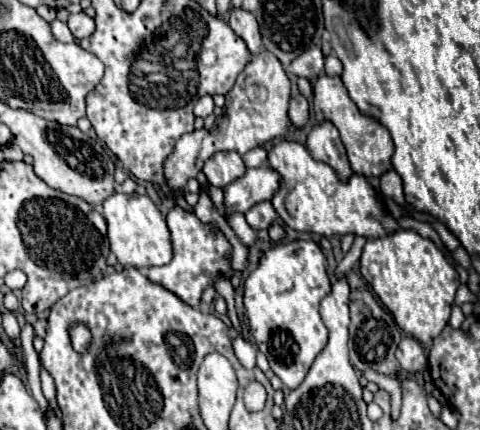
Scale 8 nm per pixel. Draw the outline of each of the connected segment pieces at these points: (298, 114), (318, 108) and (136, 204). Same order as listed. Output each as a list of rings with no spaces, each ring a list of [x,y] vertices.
[[[301,93],[291,97],[289,117],[291,117],[293,125],[297,125],[297,127],[303,127],[307,123],[307,119],[309,119],[309,103],[307,103],[307,99]]]
[[[321,75],[317,83],[313,85],[313,111],[315,125],[321,125],[323,121],[331,121],[339,133],[341,141],[347,149],[347,157],[351,163],[353,173],[363,177],[379,177],[387,169],[391,169],[391,155],[393,155],[393,139],[389,131],[375,123],[371,117],[365,117],[359,113],[357,105],[347,95],[347,89],[343,87],[341,77],[327,77]]]
[[[115,193],[111,199],[107,199],[101,207],[103,217],[107,219],[109,227],[109,243],[111,251],[115,253],[117,261],[123,267],[137,267],[137,269],[149,269],[155,265],[167,265],[173,259],[173,245],[171,245],[171,233],[165,223],[165,217],[161,215],[159,207],[145,195],[123,195]]]

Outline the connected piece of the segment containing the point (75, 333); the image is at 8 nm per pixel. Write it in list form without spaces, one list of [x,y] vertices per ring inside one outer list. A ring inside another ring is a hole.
[[[75,325],[75,327],[71,329],[71,343],[73,343],[75,351],[79,351],[79,353],[87,351],[87,347],[89,347],[89,343],[91,343],[91,333],[87,331],[87,327]]]

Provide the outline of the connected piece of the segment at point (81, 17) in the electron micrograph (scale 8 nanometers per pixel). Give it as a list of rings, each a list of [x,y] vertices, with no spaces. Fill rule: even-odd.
[[[83,11],[77,13],[77,15],[71,15],[67,25],[69,25],[75,39],[85,39],[85,37],[93,35],[93,31],[95,31],[95,21]]]

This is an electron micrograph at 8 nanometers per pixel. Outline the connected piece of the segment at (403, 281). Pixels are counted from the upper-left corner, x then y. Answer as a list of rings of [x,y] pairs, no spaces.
[[[395,231],[385,237],[367,239],[361,255],[361,275],[407,335],[429,343],[445,329],[459,275],[431,239],[415,231]]]

